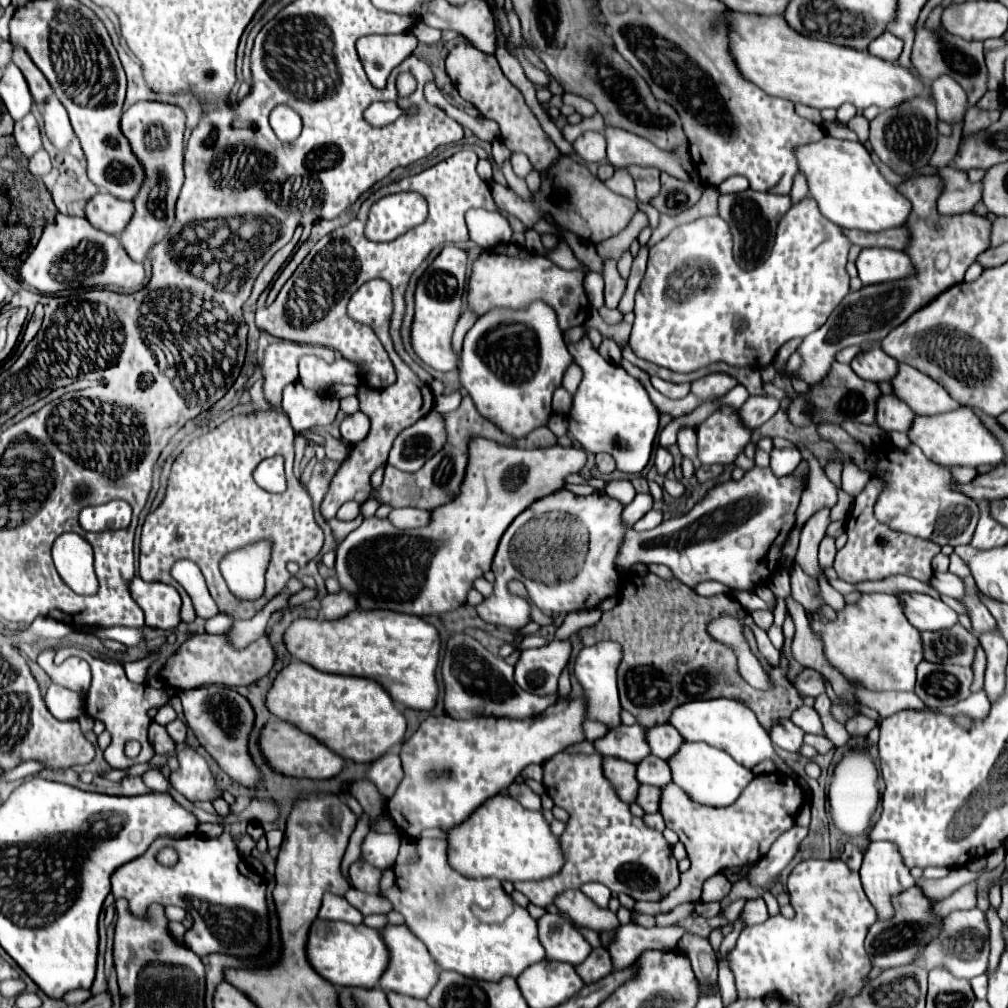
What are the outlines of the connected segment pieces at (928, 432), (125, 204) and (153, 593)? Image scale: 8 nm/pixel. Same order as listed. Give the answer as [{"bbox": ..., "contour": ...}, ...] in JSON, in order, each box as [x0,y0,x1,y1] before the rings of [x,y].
[{"bbox":[909,407,1005,467],"contour":[[[961,407],[953,413],[941,413],[939,417],[917,417],[913,429],[909,429],[909,439],[921,447],[921,451],[939,465],[955,467],[979,467],[979,465],[999,465],[1005,457],[1005,449],[999,439],[983,425],[983,421],[969,409]]]},{"bbox":[85,193,133,235],"contour":[[[97,193],[95,197],[89,199],[85,207],[85,215],[93,227],[111,233],[111,235],[121,235],[125,227],[129,225],[133,217],[133,203],[131,201],[121,201],[109,193]]]},{"bbox":[133,577,181,629],"contour":[[[133,577],[133,599],[143,609],[149,627],[173,629],[181,623],[181,597],[175,587]]]}]

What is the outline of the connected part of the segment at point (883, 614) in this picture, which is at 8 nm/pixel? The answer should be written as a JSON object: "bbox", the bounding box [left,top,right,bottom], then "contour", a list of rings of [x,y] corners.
{"bbox":[811,593,923,725],"contour":[[[865,593],[855,605],[845,605],[837,611],[835,619],[811,619],[813,633],[823,643],[827,663],[845,675],[851,689],[837,695],[841,703],[831,705],[831,715],[837,723],[845,725],[851,717],[859,715],[859,701],[855,689],[867,691],[915,691],[917,665],[923,661],[921,633],[913,629],[905,617],[903,601],[897,595]]]}

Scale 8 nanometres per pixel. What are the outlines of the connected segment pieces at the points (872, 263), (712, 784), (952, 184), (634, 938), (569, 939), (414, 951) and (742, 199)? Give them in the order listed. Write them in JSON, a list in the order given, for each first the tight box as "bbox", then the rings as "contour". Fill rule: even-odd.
[{"bbox":[857,247,917,285],"contour":[[[877,247],[863,249],[859,253],[857,271],[863,285],[899,281],[917,275],[917,269],[907,257],[907,253],[893,249],[877,249]]]},{"bbox":[669,741,755,807],"contour":[[[689,741],[669,759],[669,767],[673,769],[673,783],[685,789],[685,793],[689,793],[689,797],[693,797],[697,803],[705,803],[711,807],[727,807],[735,803],[737,797],[743,793],[743,789],[749,785],[749,781],[753,781],[755,777],[751,769],[739,765],[725,751],[705,743],[689,743]]]},{"bbox":[937,167,981,215],"contour":[[[941,167],[937,177],[943,181],[943,191],[937,199],[939,215],[967,213],[977,201],[981,201],[981,185],[969,183],[967,173],[957,173],[957,169]]]},{"bbox":[609,923,683,969],"contour":[[[635,923],[621,925],[613,931],[613,941],[609,945],[609,953],[613,957],[613,967],[623,969],[639,959],[647,949],[667,951],[683,937],[681,927],[653,927],[645,929]]]},{"bbox":[537,913,591,965],"contour":[[[545,913],[537,921],[537,925],[539,925],[541,945],[547,951],[547,959],[551,959],[551,961],[565,961],[565,963],[571,963],[571,965],[579,965],[579,963],[583,963],[589,957],[591,945],[571,925],[569,919]]]},{"bbox":[379,925,439,999],"contour":[[[387,925],[383,931],[385,943],[389,945],[389,953],[393,953],[393,961],[389,961],[389,969],[385,971],[385,977],[381,977],[379,987],[389,993],[401,993],[407,997],[415,997],[415,999],[427,999],[433,985],[437,985],[439,981],[439,965],[435,963],[435,959],[429,955],[427,947],[405,927],[405,925]]]},{"bbox":[719,189,793,269],"contour":[[[747,189],[747,191],[741,191],[741,193],[733,193],[733,195],[721,195],[719,197],[719,215],[731,227],[733,243],[735,243],[733,245],[735,261],[743,269],[753,269],[753,267],[761,265],[761,261],[765,261],[765,257],[769,257],[773,245],[757,245],[757,241],[765,243],[765,239],[773,239],[775,225],[781,221],[781,217],[789,211],[791,205],[793,203],[791,203],[789,195],[759,193],[759,191],[753,191],[753,189]]]}]

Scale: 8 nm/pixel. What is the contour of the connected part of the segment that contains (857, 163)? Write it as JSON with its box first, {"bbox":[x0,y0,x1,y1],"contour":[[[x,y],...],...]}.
{"bbox":[797,135,911,233],"contour":[[[827,135],[825,141],[797,149],[797,159],[799,171],[807,175],[809,193],[817,201],[821,215],[835,225],[877,233],[901,227],[907,221],[911,201],[881,175],[879,167],[869,157],[869,151],[859,141],[843,141]]]}

